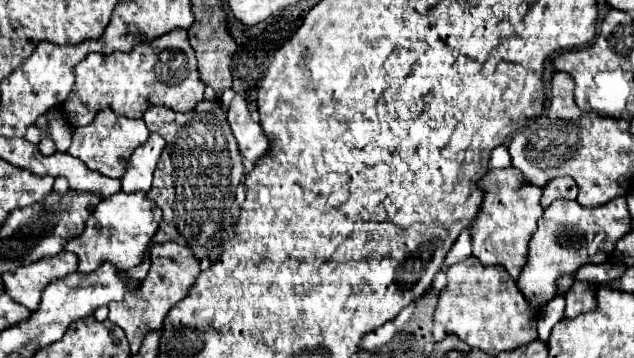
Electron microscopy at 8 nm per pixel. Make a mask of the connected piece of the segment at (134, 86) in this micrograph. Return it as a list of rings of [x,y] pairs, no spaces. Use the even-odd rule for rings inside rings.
[[[179,29],[157,37],[155,41],[143,41],[135,45],[129,53],[115,51],[111,55],[89,53],[81,63],[73,67],[75,85],[67,101],[63,103],[65,121],[69,127],[83,127],[93,121],[93,117],[109,107],[117,115],[141,119],[151,105],[163,105],[179,113],[193,111],[203,101],[205,85],[199,81],[195,51],[189,45],[187,31]],[[181,51],[185,55],[185,81],[181,81]]]

